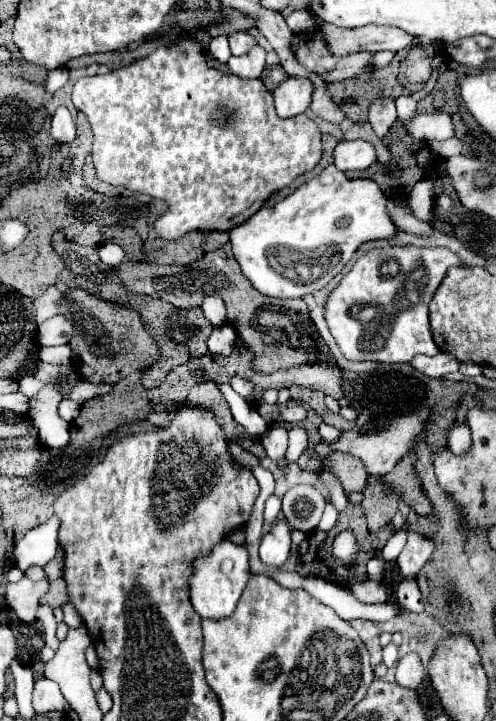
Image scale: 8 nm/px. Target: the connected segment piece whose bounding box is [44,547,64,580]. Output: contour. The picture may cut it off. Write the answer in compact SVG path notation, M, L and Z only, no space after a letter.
M59 547L57 553L45 567L45 573L48 574L48 578L56 580L56 578L62 578L62 572L64 569L64 553Z

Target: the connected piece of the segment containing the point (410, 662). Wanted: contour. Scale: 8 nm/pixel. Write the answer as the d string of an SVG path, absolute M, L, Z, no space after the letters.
M406 654L400 658L396 668L396 682L404 688L416 688L426 676L426 668L422 666L418 654Z

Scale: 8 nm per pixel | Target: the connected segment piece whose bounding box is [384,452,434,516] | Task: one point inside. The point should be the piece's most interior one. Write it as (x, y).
(403, 478)

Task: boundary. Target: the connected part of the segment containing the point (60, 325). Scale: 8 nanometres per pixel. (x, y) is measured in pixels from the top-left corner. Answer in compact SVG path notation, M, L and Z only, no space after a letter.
M54 316L38 326L38 342L40 346L58 346L68 344L72 338L72 322L64 316Z

